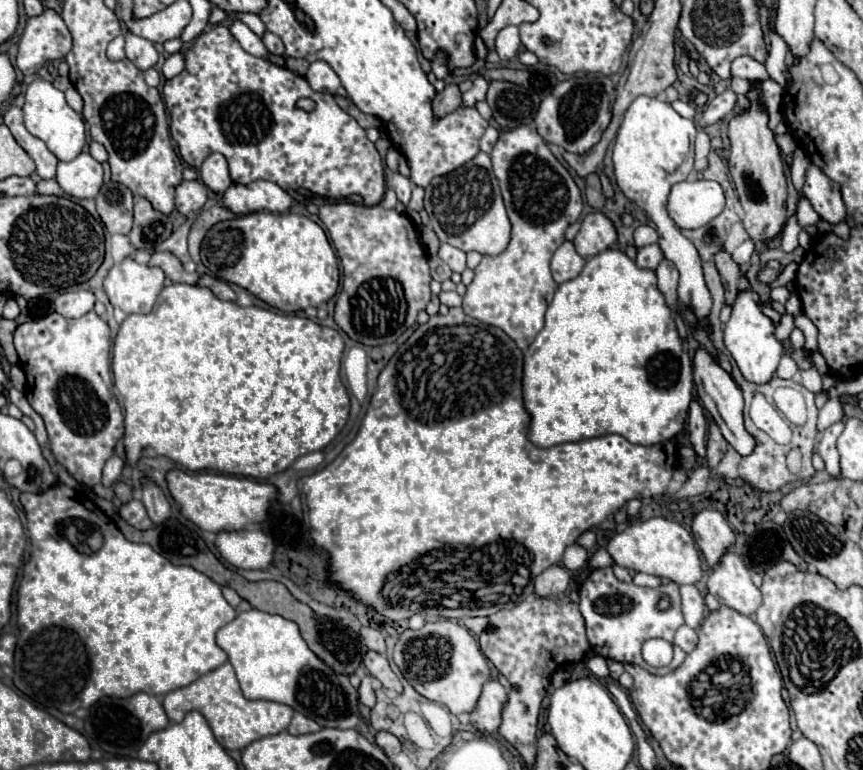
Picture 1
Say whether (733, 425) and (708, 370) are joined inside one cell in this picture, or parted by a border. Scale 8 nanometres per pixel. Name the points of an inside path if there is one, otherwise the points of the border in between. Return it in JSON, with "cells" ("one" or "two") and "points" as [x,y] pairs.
{"cells":"one","points":[[721,404],[711,390]]}

